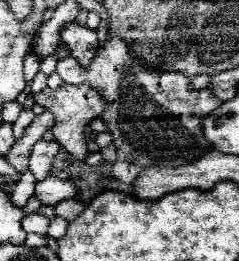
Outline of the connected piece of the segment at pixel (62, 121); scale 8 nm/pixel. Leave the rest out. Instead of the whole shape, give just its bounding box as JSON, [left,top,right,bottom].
[34,84,104,160]

